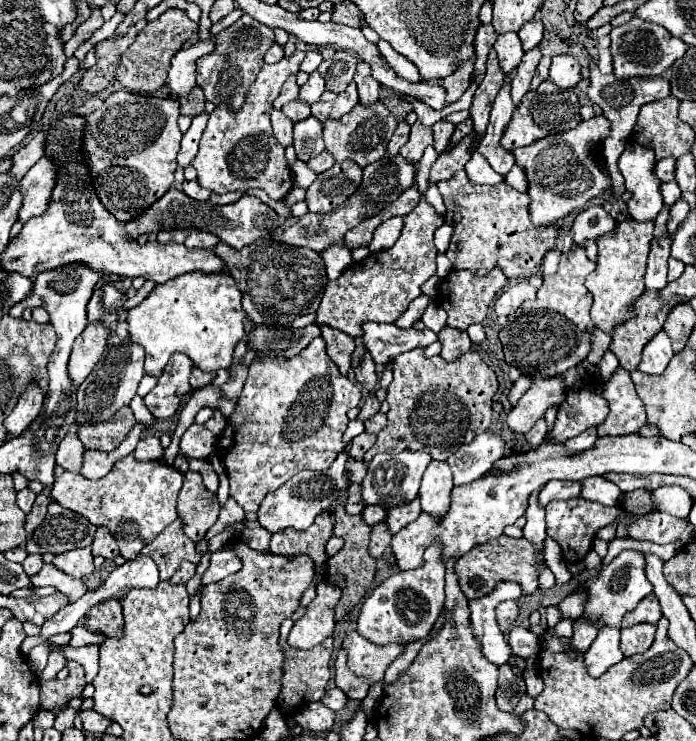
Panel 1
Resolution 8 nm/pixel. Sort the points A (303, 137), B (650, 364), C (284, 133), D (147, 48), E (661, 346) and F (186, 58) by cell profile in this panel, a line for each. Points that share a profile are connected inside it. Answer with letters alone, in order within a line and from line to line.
A
B E
C
D
F

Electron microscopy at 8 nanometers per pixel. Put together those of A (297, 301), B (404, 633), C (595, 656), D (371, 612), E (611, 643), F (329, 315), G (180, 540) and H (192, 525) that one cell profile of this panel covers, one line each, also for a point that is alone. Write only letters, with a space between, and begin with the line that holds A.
A
B D
C E
F
G
H

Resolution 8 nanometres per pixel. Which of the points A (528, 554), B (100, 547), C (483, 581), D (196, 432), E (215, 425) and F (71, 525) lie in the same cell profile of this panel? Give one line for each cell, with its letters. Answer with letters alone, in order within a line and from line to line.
A C
B
D
E
F

